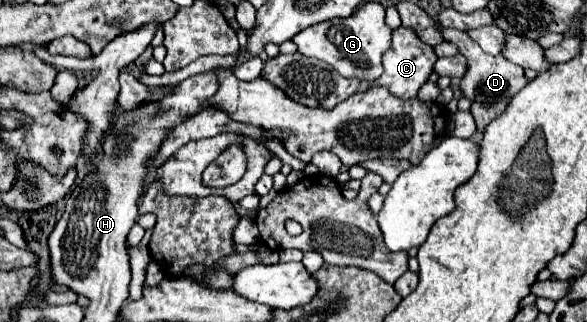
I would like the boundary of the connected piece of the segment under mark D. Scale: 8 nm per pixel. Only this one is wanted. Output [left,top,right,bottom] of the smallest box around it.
[442,28,528,134]

